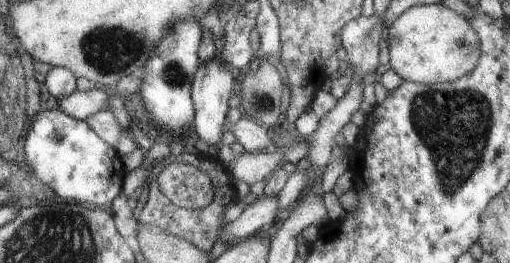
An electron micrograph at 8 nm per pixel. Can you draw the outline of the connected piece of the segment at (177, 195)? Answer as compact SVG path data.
M174 163L167 166L159 183L170 202L181 208L198 210L208 207L216 197L210 175L196 164Z

